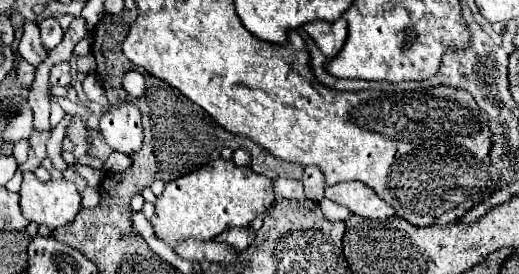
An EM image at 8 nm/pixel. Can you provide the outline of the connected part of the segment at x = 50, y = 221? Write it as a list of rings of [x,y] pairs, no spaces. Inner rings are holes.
[[[24,173],[20,189],[20,209],[28,221],[56,229],[72,223],[82,207],[80,195],[72,181],[50,179],[42,183],[34,173]]]

